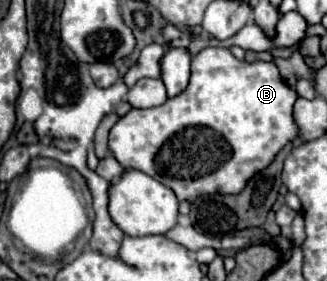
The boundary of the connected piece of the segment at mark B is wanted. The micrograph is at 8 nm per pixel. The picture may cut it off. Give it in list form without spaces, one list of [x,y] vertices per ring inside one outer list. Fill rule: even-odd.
[[[203,48],[199,54],[195,54],[191,58],[191,78],[189,78],[187,88],[181,94],[169,98],[165,104],[161,104],[157,108],[133,108],[123,118],[117,120],[117,124],[109,132],[109,152],[117,158],[117,162],[123,168],[141,170],[141,172],[149,174],[151,178],[155,178],[157,182],[171,188],[179,202],[183,202],[183,200],[195,202],[203,194],[217,194],[217,192],[219,194],[239,194],[257,172],[261,172],[263,168],[267,168],[267,164],[273,162],[273,158],[283,150],[285,144],[293,142],[299,136],[299,126],[293,118],[295,102],[297,102],[297,92],[281,78],[281,74],[279,74],[279,70],[273,62],[253,62],[253,64],[249,64],[245,60],[237,60],[231,54],[231,50],[227,50],[227,48]]]

